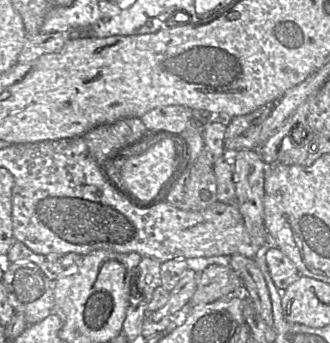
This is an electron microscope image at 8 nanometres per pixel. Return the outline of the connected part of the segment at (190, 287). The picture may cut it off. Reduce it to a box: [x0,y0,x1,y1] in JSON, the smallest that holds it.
[150,269,198,321]

